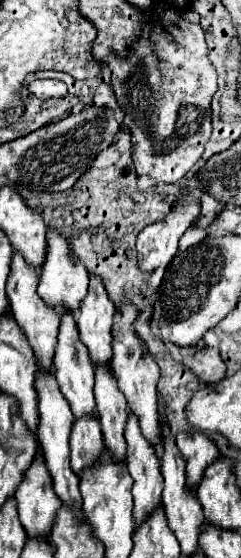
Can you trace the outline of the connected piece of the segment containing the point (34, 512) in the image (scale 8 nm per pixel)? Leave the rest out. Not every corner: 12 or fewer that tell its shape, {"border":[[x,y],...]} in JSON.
{"border":[[43,457],[19,485],[17,511],[29,539],[49,537],[59,497]]}

